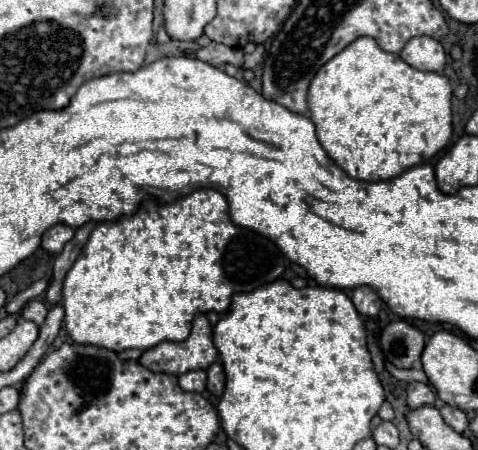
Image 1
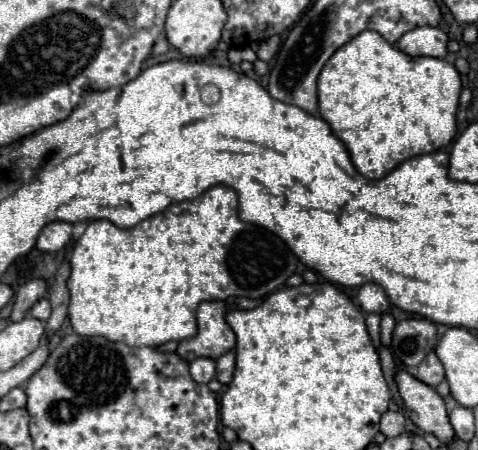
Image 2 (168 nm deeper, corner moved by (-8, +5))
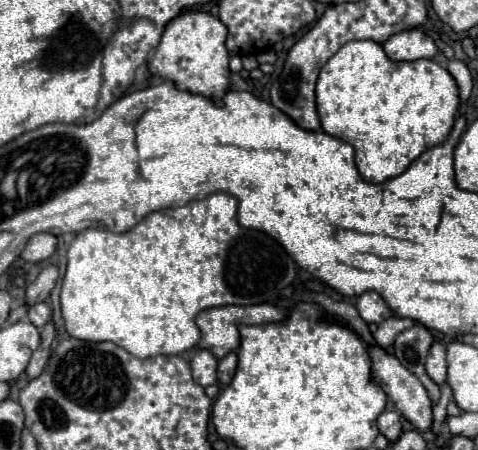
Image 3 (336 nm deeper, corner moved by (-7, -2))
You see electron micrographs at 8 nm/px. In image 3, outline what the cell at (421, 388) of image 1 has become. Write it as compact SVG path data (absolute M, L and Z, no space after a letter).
M433 343L429 357L425 361L425 371L427 375L437 383L443 385L445 377L447 377L447 363L445 363L445 347L439 343Z

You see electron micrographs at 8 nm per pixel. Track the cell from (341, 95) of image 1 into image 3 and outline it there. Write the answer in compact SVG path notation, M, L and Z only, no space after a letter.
M375 41L345 43L321 69L317 79L317 113L325 133L353 145L355 165L367 183L383 183L401 175L423 151L443 143L455 123L459 91L455 79L431 59L391 61Z

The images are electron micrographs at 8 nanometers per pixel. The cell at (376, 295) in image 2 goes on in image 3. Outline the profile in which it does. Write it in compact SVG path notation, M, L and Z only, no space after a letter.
M367 291L357 299L357 311L367 323L381 323L393 315L381 295L375 291Z

